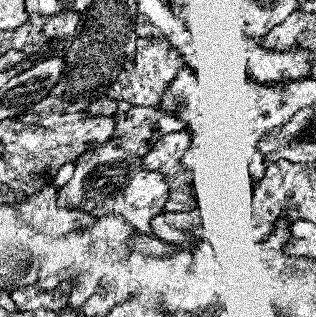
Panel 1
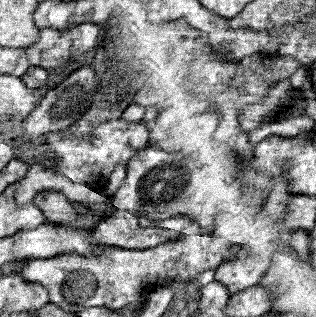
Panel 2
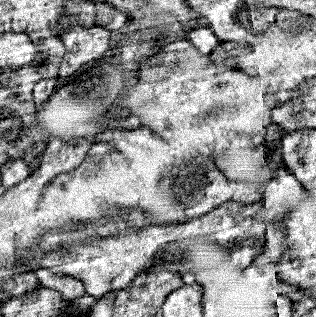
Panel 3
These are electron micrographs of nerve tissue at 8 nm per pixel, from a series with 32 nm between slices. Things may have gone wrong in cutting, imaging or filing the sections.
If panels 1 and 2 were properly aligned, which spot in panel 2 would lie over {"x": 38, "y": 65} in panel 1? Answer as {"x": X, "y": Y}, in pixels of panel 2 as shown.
{"x": 65, "y": 78}

